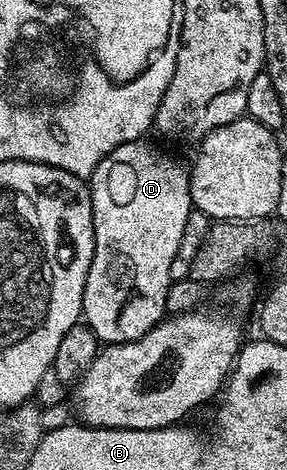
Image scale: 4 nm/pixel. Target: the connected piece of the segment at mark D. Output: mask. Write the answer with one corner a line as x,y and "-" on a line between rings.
140,139
117,145
105,159
92,170
89,178
91,209
93,211
93,263
85,279
82,320
95,333
103,345
120,345
139,341
163,320
167,313
165,299
171,286
173,255
181,244
185,222
193,208
191,204
190,172
171,156

